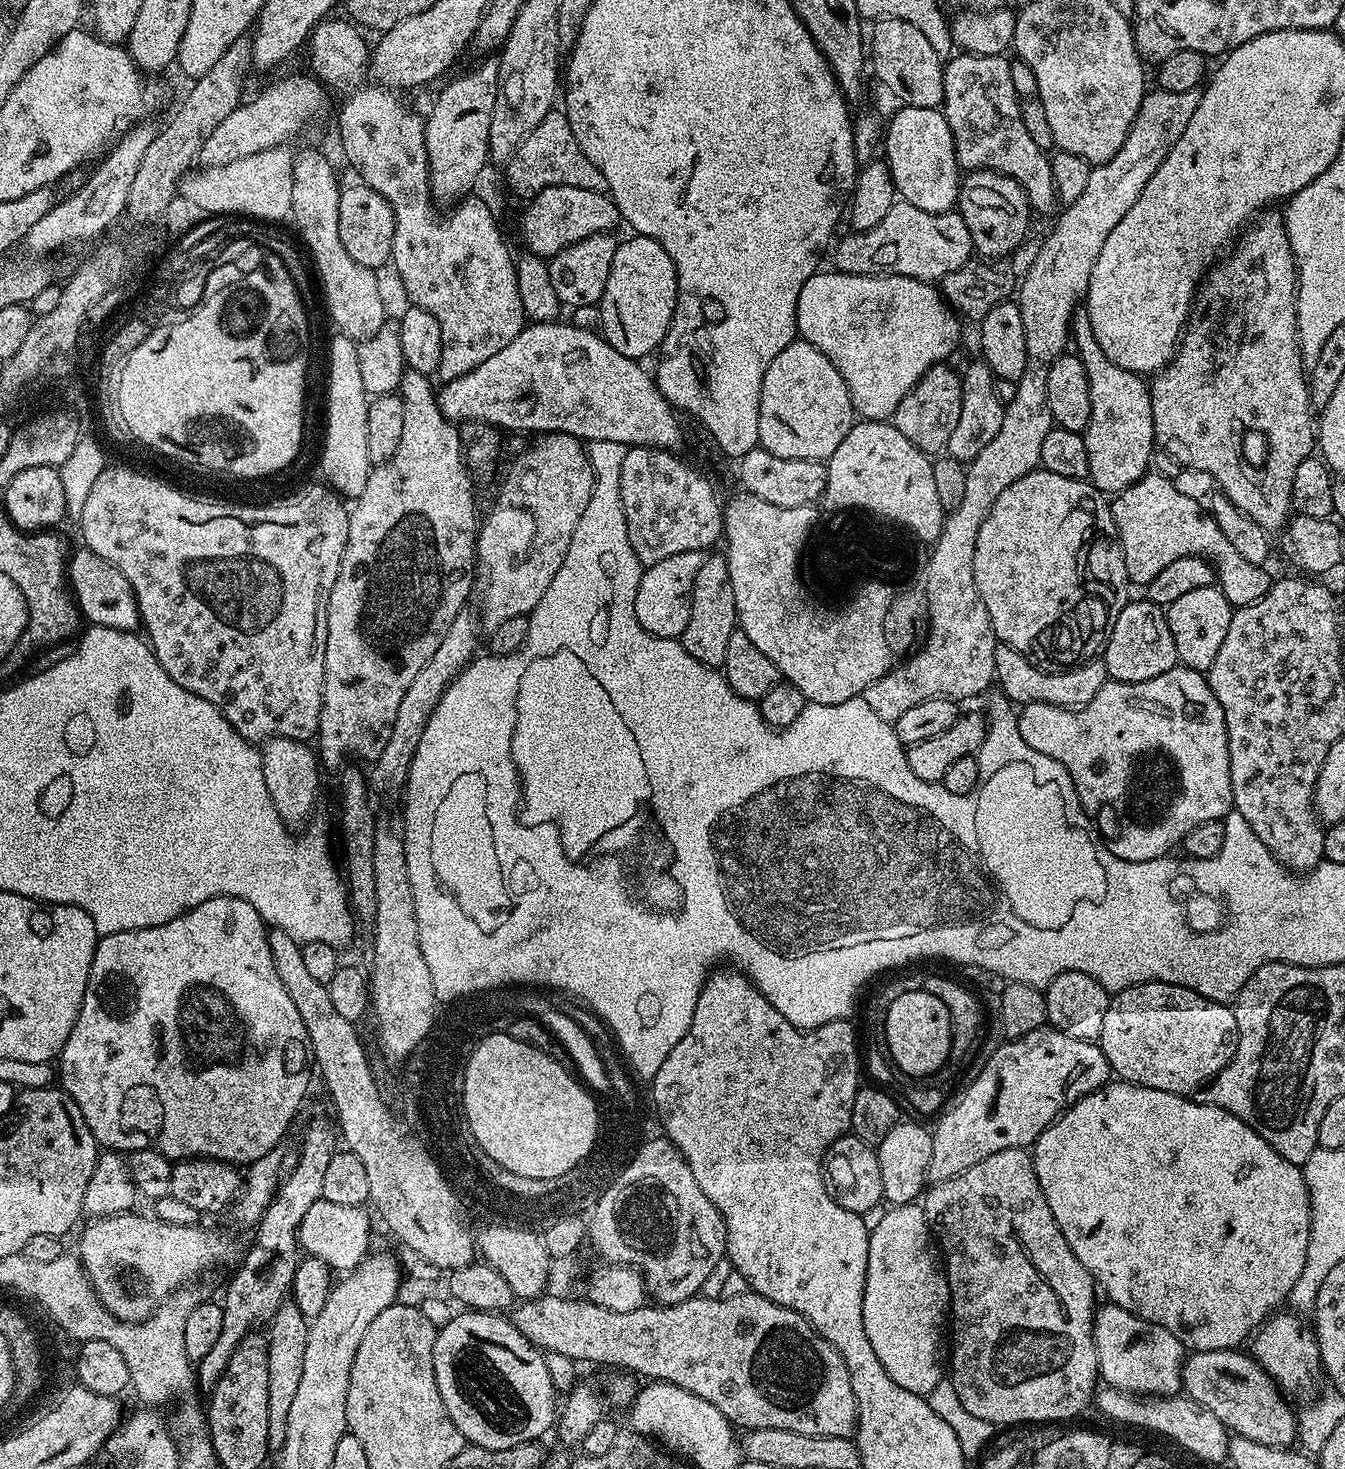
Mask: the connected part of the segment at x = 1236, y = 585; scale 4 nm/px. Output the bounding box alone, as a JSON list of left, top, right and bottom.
[1110,470,1273,609]

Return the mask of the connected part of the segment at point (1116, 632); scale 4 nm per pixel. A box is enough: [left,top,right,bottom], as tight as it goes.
[1102,598,1177,682]

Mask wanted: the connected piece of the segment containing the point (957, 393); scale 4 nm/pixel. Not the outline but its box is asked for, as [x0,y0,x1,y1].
[890,362,962,454]

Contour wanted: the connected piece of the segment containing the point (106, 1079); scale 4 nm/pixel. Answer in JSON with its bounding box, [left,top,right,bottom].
[58,896,310,1166]

